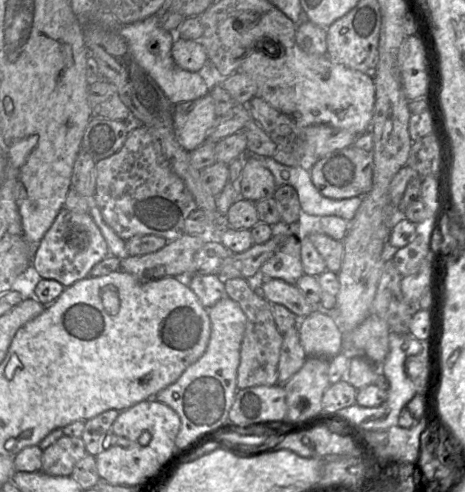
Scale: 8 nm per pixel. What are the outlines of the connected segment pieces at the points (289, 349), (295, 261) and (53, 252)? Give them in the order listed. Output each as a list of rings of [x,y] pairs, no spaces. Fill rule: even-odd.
[[[298,327],[291,328],[283,335],[277,385],[284,385],[296,374],[305,363],[306,358],[306,353],[300,342]]]
[[[289,235],[260,269],[260,278],[280,279],[292,285],[297,285],[303,275],[301,241],[296,235]]]
[[[63,208],[42,238],[31,265],[41,278],[57,280],[66,288],[89,277],[92,268],[109,255],[108,244],[92,216]]]

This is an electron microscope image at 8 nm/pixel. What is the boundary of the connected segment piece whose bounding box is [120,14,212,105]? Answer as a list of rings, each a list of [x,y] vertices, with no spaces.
[[[158,14],[141,21],[125,24],[121,27],[120,33],[126,39],[136,62],[156,81],[173,105],[196,100],[209,93],[212,80],[204,79],[199,72],[184,70],[174,62],[171,49],[176,34],[161,26]]]

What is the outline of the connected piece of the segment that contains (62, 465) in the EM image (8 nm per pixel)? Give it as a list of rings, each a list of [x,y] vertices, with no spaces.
[[[63,435],[43,450],[41,472],[50,476],[71,476],[76,463],[86,454],[81,437]]]

